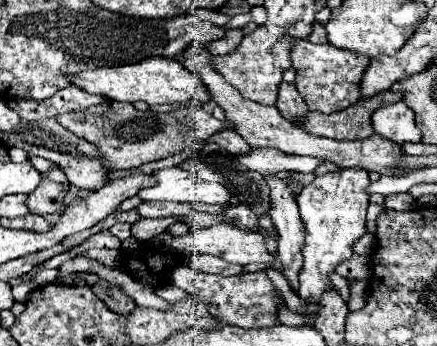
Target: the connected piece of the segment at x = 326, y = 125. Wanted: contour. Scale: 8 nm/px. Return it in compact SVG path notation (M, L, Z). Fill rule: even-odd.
M382 92L366 100L358 100L356 104L348 106L346 110L334 114L320 114L308 112L306 122L302 124L304 132L312 132L316 136L336 138L336 140L360 140L374 134L372 128L372 112L380 106L404 100L402 92Z

